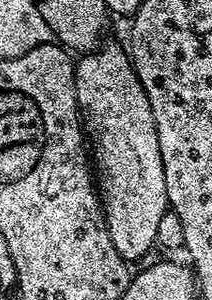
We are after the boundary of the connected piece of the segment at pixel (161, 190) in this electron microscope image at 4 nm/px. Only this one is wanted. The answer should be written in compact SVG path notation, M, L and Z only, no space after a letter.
M106 45L99 51L83 54L79 58L80 61L75 62L76 102L80 108L87 140L92 148L90 157L98 174L98 196L102 202L104 222L110 231L110 243L114 243L118 255L122 255L125 261L135 263L139 257L153 252L158 223L162 215L169 212L166 179L162 171L162 151L158 151L154 111L150 111L150 99L138 79L136 68L132 66L132 58L125 50L123 53L118 46Z

